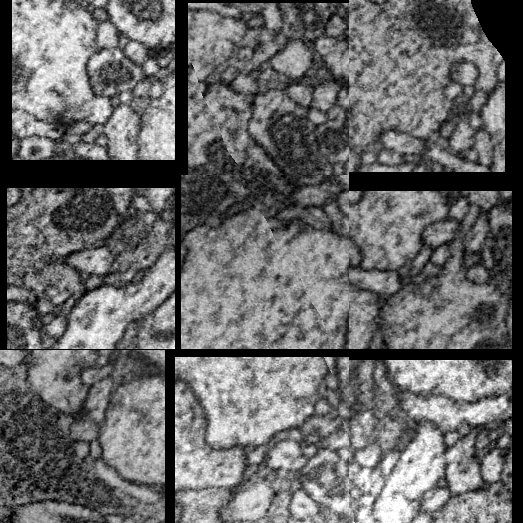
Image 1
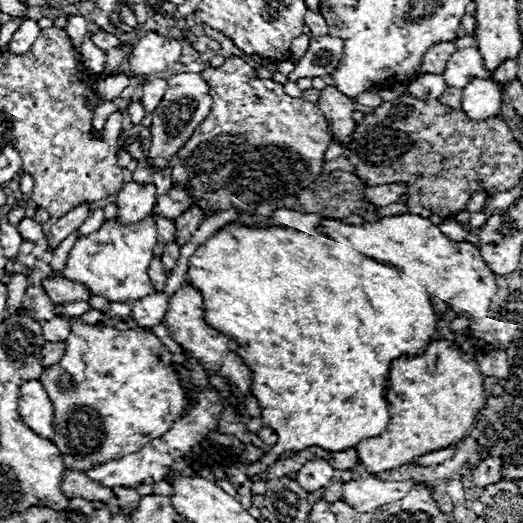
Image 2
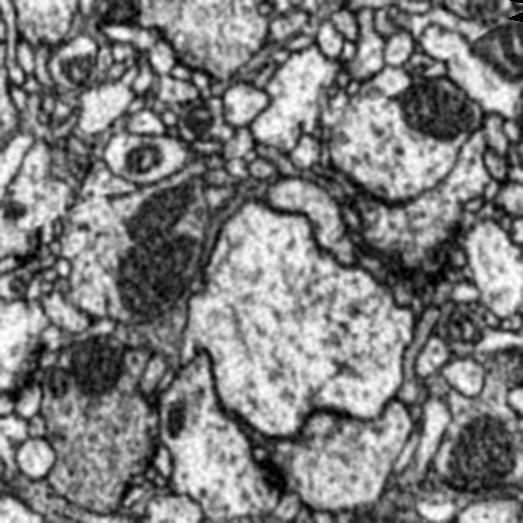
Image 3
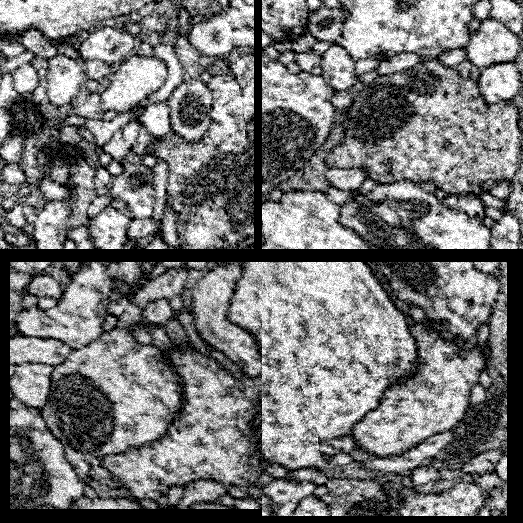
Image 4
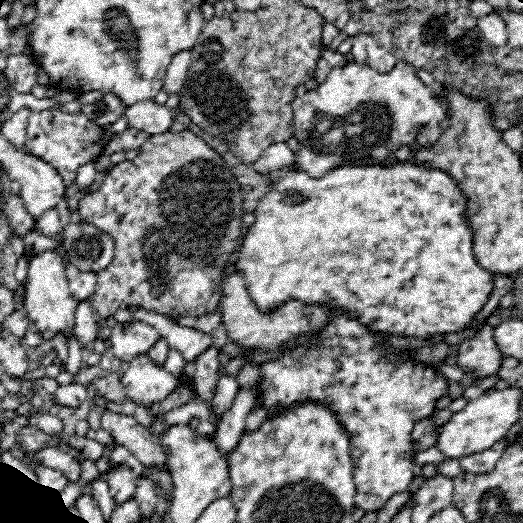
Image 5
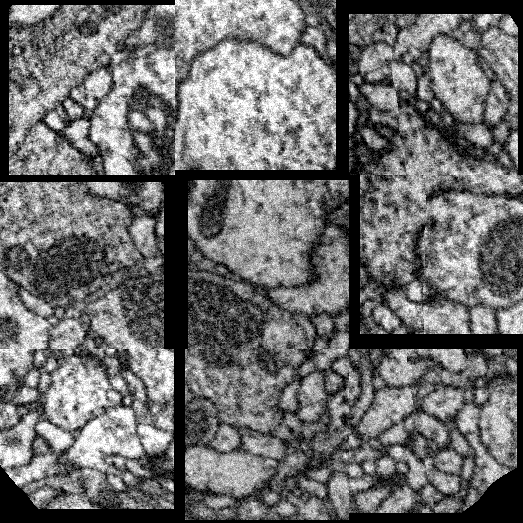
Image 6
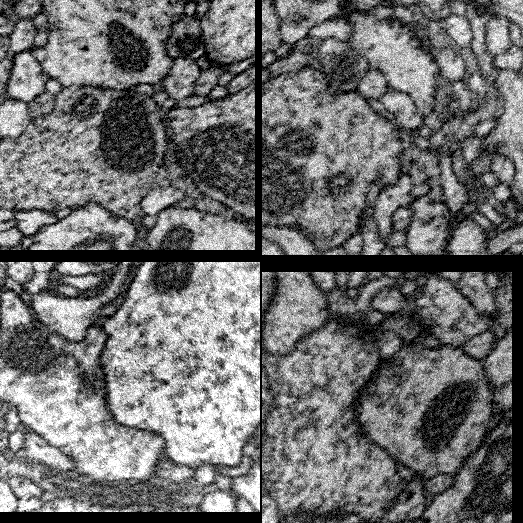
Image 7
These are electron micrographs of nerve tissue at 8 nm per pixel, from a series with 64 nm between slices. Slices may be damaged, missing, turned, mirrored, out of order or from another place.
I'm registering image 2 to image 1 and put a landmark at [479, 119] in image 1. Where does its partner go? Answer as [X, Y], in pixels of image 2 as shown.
[6, 221]

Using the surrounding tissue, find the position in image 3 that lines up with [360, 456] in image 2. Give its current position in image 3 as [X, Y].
[399, 400]

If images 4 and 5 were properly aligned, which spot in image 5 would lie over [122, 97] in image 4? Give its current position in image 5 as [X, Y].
[50, 311]

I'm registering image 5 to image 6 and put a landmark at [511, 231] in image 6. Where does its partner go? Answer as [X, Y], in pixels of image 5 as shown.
[322, 507]

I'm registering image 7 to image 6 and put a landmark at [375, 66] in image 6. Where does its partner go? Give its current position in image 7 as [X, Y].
[222, 503]

